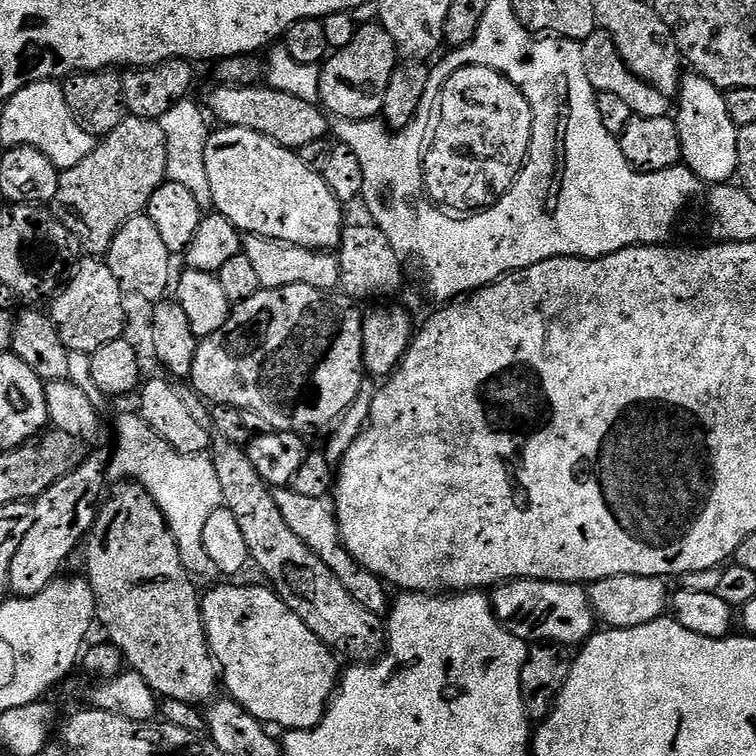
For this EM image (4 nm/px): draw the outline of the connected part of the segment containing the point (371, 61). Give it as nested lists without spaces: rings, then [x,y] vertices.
[[[379,22],[359,25],[354,34],[354,42],[345,48],[337,48],[324,61],[320,71],[320,99],[323,107],[333,117],[341,120],[375,120],[384,111],[386,90],[390,86],[390,78],[398,66],[398,55],[394,38],[386,32]]]

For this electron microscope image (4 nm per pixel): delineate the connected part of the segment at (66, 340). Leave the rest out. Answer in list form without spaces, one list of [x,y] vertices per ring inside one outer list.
[[[100,258],[81,259],[66,286],[50,300],[52,321],[56,324],[58,334],[69,353],[91,354],[102,350],[106,342],[121,339],[125,335],[124,323],[128,320],[124,299],[124,288],[118,282],[118,278],[114,278],[114,270],[110,270],[107,262]]]

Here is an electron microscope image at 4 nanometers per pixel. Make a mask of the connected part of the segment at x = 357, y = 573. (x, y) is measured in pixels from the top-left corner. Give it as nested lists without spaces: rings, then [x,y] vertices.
[[[291,486],[275,489],[272,497],[274,502],[278,502],[278,510],[282,510],[282,518],[286,518],[286,526],[290,526],[290,530],[294,530],[294,534],[298,534],[298,538],[302,538],[302,542],[306,542],[306,546],[310,546],[310,550],[314,550],[314,554],[318,554],[318,558],[322,558],[322,562],[326,562],[326,566],[330,566],[330,570],[334,570],[334,578],[338,578],[338,582],[342,582],[342,586],[346,586],[350,598],[354,598],[354,602],[366,606],[366,610],[370,610],[370,614],[381,618],[387,617],[390,611],[390,596],[388,600],[387,592],[389,589],[379,576],[367,572],[344,544],[335,499],[327,496],[310,498],[298,494]]]

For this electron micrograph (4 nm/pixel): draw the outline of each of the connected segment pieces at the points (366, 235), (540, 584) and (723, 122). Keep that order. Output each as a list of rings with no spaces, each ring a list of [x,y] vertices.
[[[365,222],[352,226],[347,225],[338,249],[340,262],[341,289],[345,295],[358,302],[364,300],[386,300],[398,293],[404,282],[403,259],[390,245],[382,230],[376,225]]]
[[[514,580],[499,585],[490,599],[501,626],[525,642],[580,646],[598,628],[596,611],[584,584],[563,584],[560,580]]]
[[[685,75],[674,104],[674,119],[682,142],[683,167],[689,168],[705,185],[729,183],[738,172],[738,129],[730,118],[730,110],[726,110],[724,92],[706,78]]]

